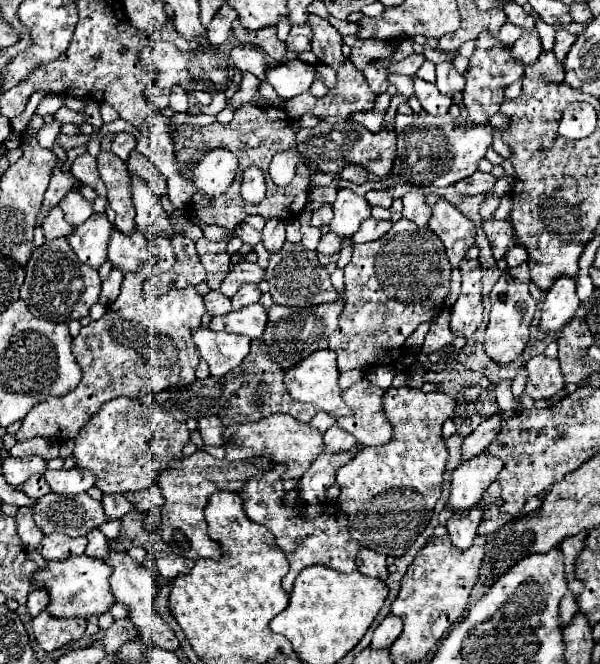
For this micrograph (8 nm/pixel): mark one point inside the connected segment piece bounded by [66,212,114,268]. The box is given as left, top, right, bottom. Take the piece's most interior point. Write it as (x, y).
(88, 240)

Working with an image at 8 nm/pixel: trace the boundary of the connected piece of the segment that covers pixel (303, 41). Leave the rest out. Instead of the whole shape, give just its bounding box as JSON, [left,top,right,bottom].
[286,22,312,54]

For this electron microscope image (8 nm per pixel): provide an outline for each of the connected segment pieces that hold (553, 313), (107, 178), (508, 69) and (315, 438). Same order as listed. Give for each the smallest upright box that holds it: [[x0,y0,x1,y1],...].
[[538,278,580,332],[98,136,136,234],[462,34,524,124],[226,414,324,480]]

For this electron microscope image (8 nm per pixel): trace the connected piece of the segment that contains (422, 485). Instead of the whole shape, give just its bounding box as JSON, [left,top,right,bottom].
[336,388,456,556]

